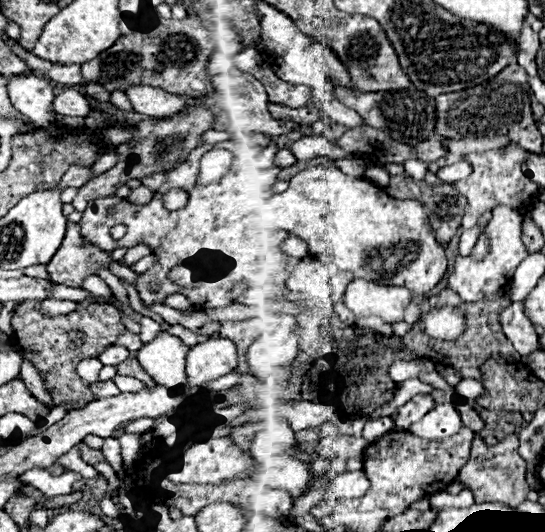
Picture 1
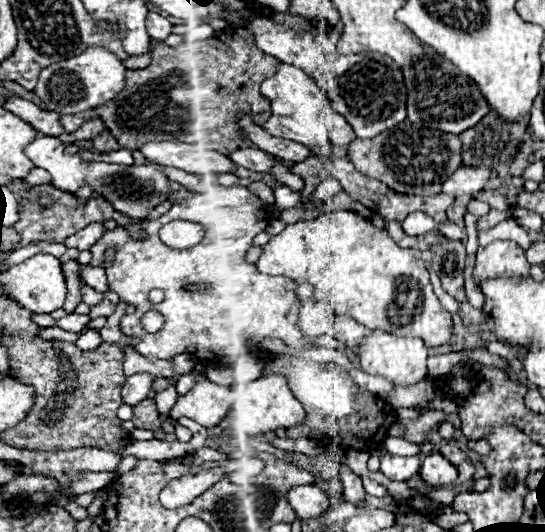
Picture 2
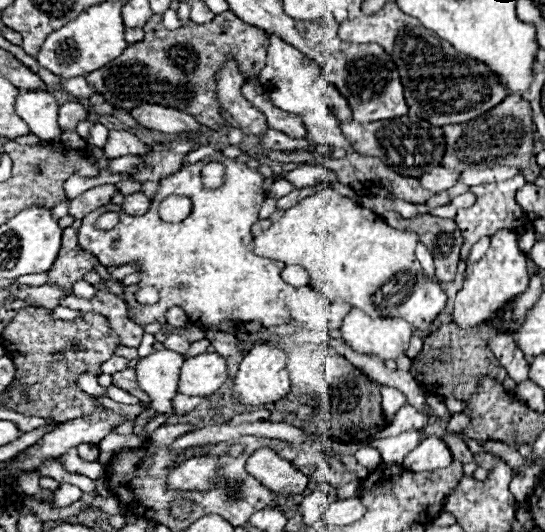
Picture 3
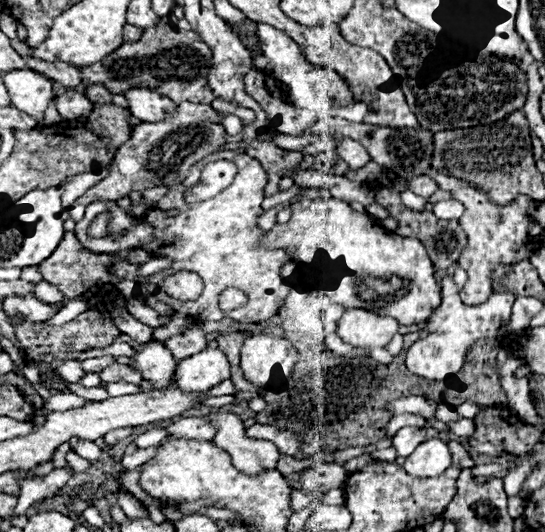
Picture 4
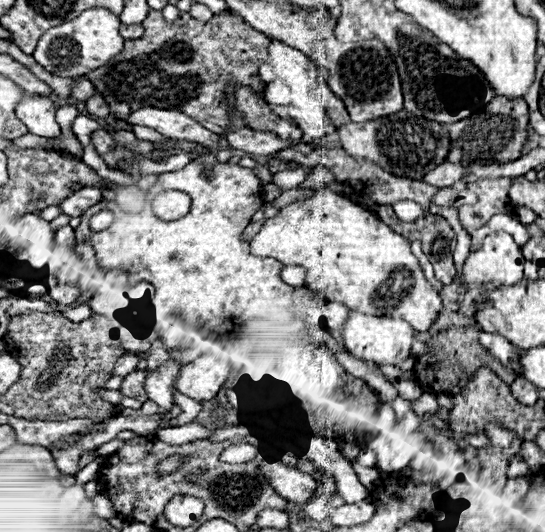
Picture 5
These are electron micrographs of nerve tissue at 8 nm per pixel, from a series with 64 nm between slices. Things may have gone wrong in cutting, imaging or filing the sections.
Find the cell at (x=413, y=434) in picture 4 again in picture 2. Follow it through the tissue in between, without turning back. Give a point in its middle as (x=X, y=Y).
(x=396, y=468)

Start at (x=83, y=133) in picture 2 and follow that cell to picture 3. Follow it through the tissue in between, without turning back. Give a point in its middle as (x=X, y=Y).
(x=79, y=87)

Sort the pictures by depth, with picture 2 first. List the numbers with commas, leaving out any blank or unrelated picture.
2, 5, 3, 1, 4

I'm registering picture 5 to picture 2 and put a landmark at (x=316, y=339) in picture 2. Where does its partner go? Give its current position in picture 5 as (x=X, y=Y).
(x=306, y=324)

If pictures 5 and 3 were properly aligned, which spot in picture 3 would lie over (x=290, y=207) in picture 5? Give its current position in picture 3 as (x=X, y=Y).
(x=294, y=209)

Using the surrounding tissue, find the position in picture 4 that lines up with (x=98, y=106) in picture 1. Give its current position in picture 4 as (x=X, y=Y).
(x=101, y=112)

